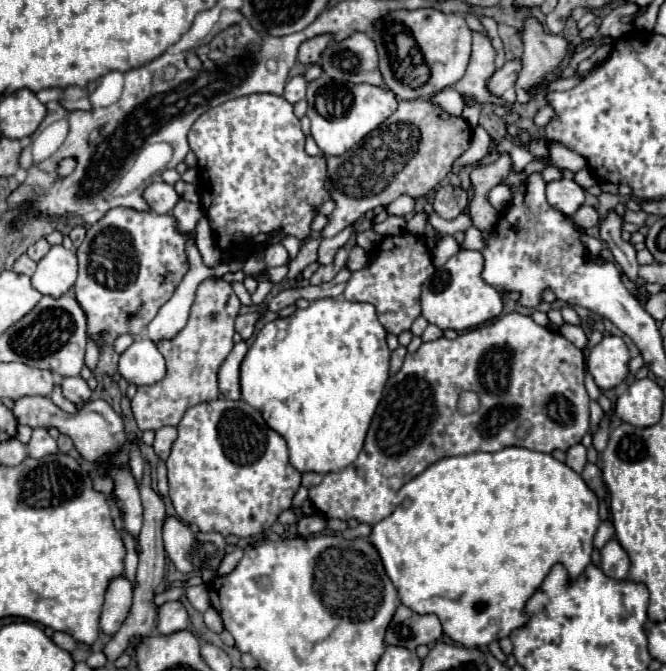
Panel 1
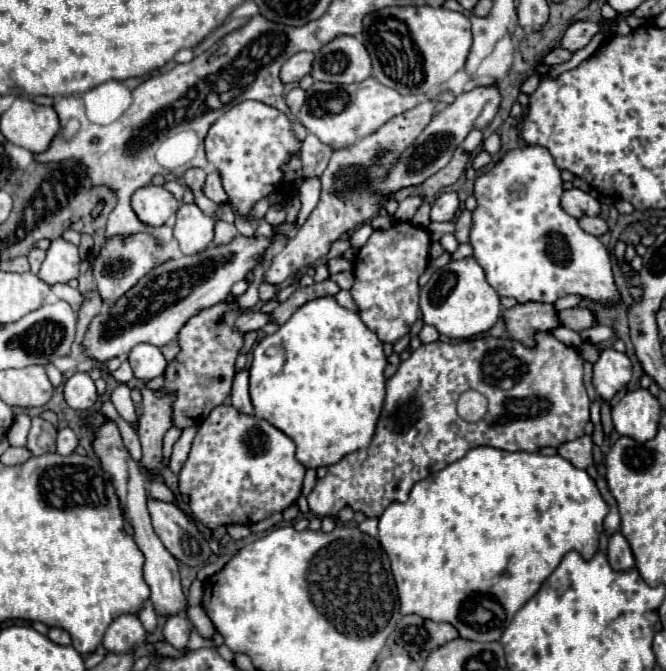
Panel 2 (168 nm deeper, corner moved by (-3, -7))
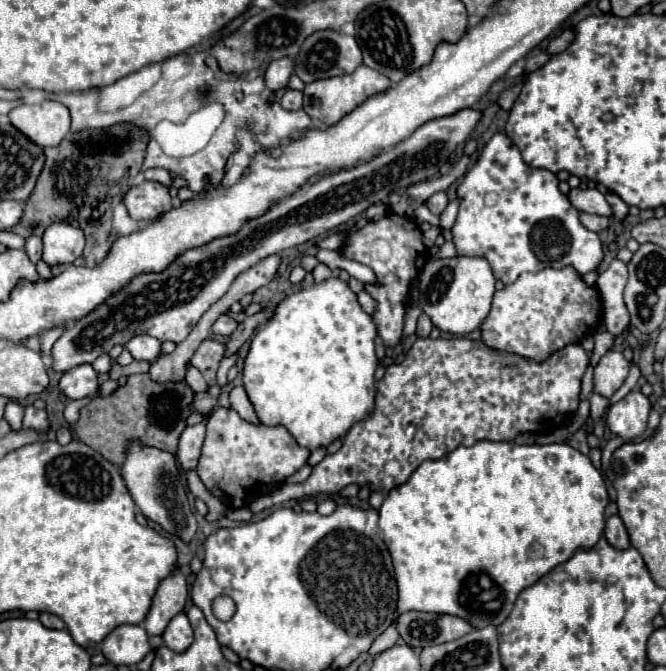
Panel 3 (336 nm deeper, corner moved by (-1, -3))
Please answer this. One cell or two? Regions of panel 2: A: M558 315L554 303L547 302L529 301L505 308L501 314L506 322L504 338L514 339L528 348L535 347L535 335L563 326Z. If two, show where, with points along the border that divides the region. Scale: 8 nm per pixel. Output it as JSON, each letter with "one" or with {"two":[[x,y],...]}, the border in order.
{"A":"one"}

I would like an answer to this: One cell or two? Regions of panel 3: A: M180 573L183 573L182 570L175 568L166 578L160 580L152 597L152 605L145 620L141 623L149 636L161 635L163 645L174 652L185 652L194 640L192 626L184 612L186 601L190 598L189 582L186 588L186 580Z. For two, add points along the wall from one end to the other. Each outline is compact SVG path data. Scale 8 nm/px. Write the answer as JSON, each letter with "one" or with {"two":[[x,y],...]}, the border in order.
{"A":{"two":[[183,611],[180,611],[165,626],[162,634]]}}

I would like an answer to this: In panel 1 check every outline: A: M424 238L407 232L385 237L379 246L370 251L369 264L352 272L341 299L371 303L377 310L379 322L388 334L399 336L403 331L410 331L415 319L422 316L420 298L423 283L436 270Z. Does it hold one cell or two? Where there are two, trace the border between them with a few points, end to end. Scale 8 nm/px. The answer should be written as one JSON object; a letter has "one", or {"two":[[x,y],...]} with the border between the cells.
{"A":"one"}

